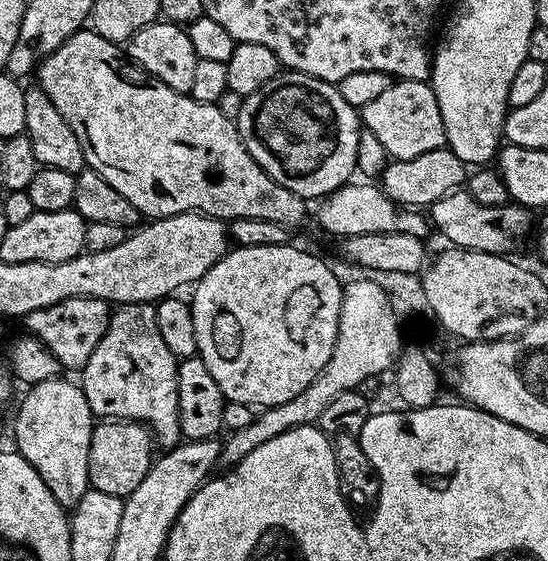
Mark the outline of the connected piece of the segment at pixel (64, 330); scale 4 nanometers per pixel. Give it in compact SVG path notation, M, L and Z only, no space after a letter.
M67 298L63 302L55 302L55 306L47 306L43 310L35 310L30 316L24 317L28 331L55 354L55 358L61 363L62 369L80 370L84 368L87 358L99 346L99 338L107 334L110 305L99 298Z

